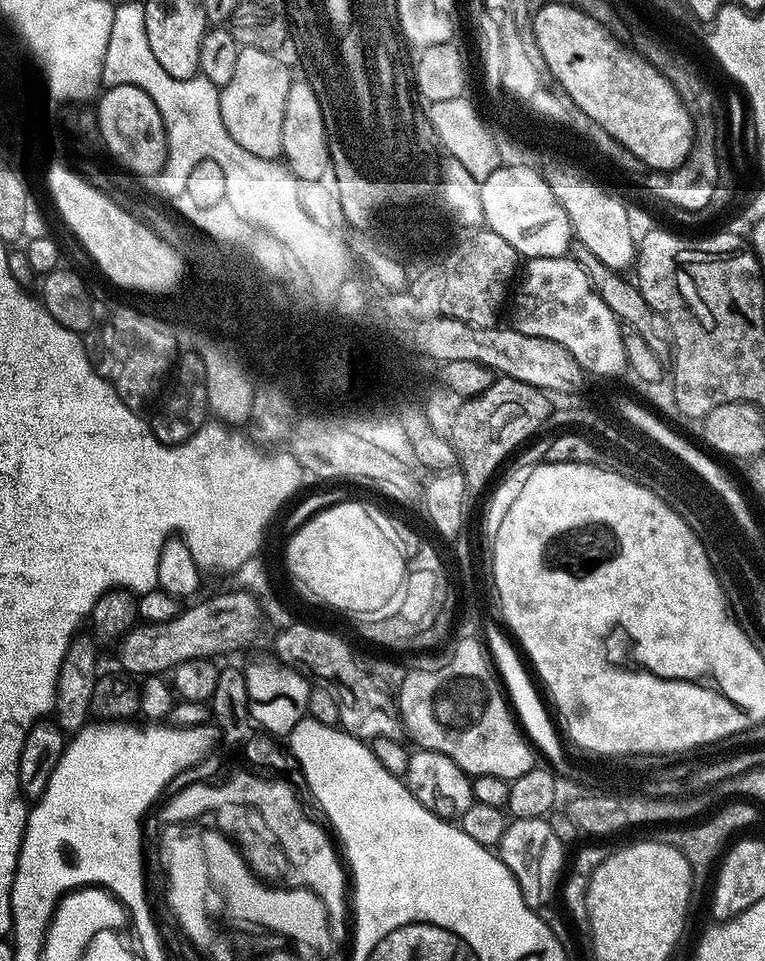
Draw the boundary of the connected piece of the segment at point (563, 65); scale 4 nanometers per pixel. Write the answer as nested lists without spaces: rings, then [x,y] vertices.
[[[551,2],[548,5],[543,5],[540,10],[534,13],[531,20],[532,36],[536,39],[537,50],[540,51],[540,54],[538,53],[539,59],[542,61],[545,69],[548,67],[549,74],[561,84],[559,87],[564,94],[569,95],[570,98],[577,103],[579,108],[588,114],[594,122],[598,122],[598,125],[602,126],[603,130],[608,130],[610,134],[625,147],[626,151],[636,154],[644,163],[645,169],[676,170],[679,165],[683,163],[688,153],[693,150],[693,129],[690,114],[686,112],[686,108],[683,106],[681,98],[679,98],[678,94],[675,92],[674,86],[655,68],[655,66],[645,60],[645,57],[641,55],[641,53],[638,54],[631,52],[628,48],[623,48],[623,46],[619,44],[620,40],[612,34],[610,29],[596,22],[594,18],[588,17],[586,13],[573,7],[571,3],[565,2],[565,4],[557,4],[557,2]]]

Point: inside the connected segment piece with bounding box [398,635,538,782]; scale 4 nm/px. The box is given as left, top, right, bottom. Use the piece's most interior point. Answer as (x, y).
(460, 708)

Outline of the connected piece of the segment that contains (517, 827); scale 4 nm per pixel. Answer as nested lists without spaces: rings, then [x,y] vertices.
[[[547,819],[512,820],[509,823],[500,839],[498,855],[503,864],[516,875],[526,906],[544,910],[555,896],[557,899],[558,889],[562,884],[562,873],[566,868],[564,850],[566,844],[554,834]]]

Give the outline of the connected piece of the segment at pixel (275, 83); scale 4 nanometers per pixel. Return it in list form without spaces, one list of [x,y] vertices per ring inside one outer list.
[[[241,48],[230,82],[220,89],[222,122],[238,146],[258,154],[258,158],[280,160],[282,156],[282,114],[286,114],[286,94],[294,79],[279,55],[253,48]]]

